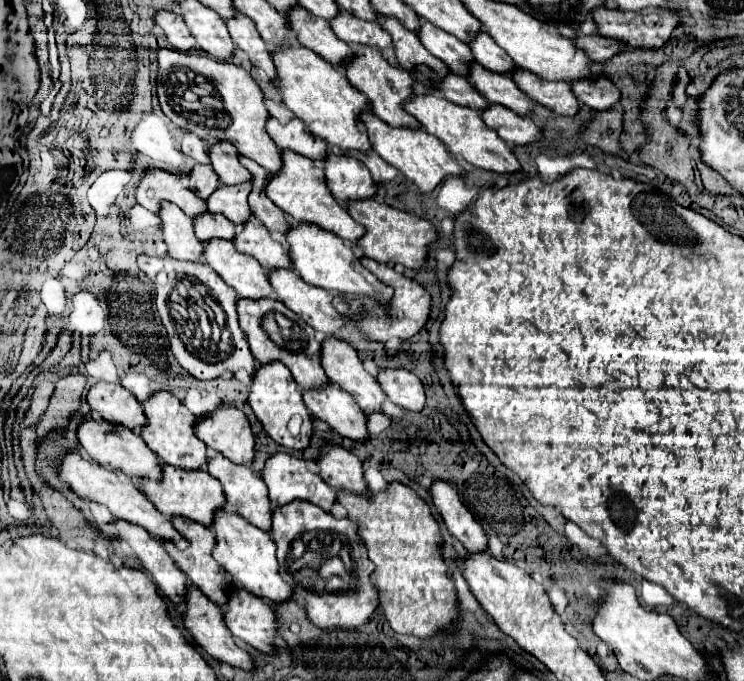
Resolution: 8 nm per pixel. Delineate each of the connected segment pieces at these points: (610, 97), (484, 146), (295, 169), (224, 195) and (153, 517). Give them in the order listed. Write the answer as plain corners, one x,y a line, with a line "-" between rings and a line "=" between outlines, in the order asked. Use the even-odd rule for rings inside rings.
599,78
595,82
573,82
573,92
579,98
579,102
583,102
585,106
589,106
591,110
611,110
619,100
621,100
621,92
619,88
607,80
607,78
=
417,94
409,102
405,102
403,108
423,124
425,132
437,136
455,158
465,160
477,168
497,172
497,174
521,172
521,164
511,152
511,148
479,118
475,110
447,102
445,98
437,94
421,94
421,96
=
291,150
283,152
283,170
277,176
271,176
265,192
271,198
271,202
275,206
279,206
291,218
291,222
315,224
353,244
363,236
363,226
359,222
353,222
353,218
347,214
347,210
341,208
341,204
333,198
333,194
329,194
329,190
325,186
323,164
319,164
311,158
299,156
=
251,182
237,186
221,186
207,202
209,212
221,212
233,224
243,226
243,222
251,220
251,208
247,204
249,192
251,192
=
71,452
63,458
61,466
59,466
59,476
73,488
75,494
79,494
81,498
87,498
87,500
93,500
97,504
103,504
107,506
117,518
121,520
127,520
131,524
139,524
143,526
149,534
153,534
157,540
169,540
173,542
179,550
183,550
189,542
173,528
171,520
163,514
159,514
159,510
155,510
155,504
151,504
151,500
147,500
147,496
135,486
131,484
125,476
113,472
113,470
105,470
103,466
99,464
93,464
93,462
87,462
79,452

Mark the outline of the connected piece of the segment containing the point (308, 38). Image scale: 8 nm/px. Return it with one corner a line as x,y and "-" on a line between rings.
301,6
293,8
287,18
291,22
293,32
297,34
297,40
305,48
315,50
327,62
341,66
343,62
347,62
347,58
351,58
351,54
355,54
353,46
345,44
333,34
329,20
317,18

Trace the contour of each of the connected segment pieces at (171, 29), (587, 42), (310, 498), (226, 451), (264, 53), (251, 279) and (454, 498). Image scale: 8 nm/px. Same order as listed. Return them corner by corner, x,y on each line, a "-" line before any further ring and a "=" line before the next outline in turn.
157,12
155,22
167,34
167,38
173,44
175,50
181,50
181,52
195,50
197,42
191,36
191,32
187,30
187,24
183,22
183,18
179,14
175,14
175,12
=
577,36
575,46
583,48
591,60
595,62
607,62
615,54
621,52
623,42
617,42
613,38
603,38
603,36
=
287,452
275,454
267,460
265,470
263,470
263,480
269,488
269,498
279,500
279,504
287,504
287,502
293,502
293,500
305,500
305,502
311,502
311,504
331,512
331,506
337,502
335,490
331,490
317,474
313,474
307,468
307,462
303,458
297,458
297,456
287,454
=
223,406
223,410
217,410
211,418
201,418
195,424
195,432
211,452
219,452
235,464
251,464
255,458
251,424
247,416
233,406
=
237,14
235,18
227,20
227,28
231,32
233,42
237,44
237,52
231,56
233,64
247,66
253,64
257,68
263,68
269,78
275,78
275,64
271,62
271,50
261,40
255,22
247,18
245,14
=
211,240
205,244
205,254
203,260
231,286
237,290
237,294
241,298
251,298
251,300
259,300
259,298
275,298
275,292
271,290
271,282
267,282
267,270
251,256
241,254
235,250
233,242
227,240
=
443,480
433,482
431,496
437,506
437,510
443,516
445,526
449,532
465,546
469,554
485,552
487,550
487,536
483,526
475,520
475,516
467,510
467,506
461,502
457,490
449,486

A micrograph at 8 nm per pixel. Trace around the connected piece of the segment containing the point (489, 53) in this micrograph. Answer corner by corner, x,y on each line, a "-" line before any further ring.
485,32
475,34
469,48
481,66
485,66
487,70
495,70
497,74
507,74
507,70
511,70
511,66
515,66
515,62
511,58
507,58
507,52
503,48
499,48
493,42
493,38

